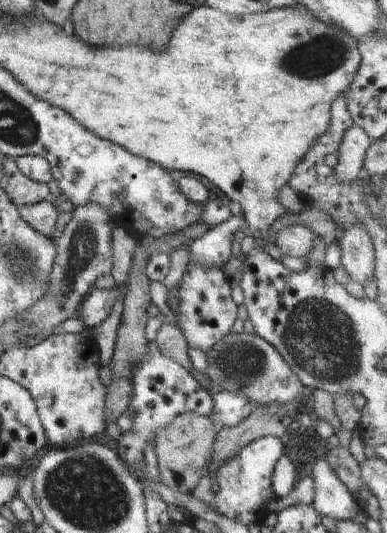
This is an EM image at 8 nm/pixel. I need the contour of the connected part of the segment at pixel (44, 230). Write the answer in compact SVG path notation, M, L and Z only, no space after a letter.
M52 202L16 207L20 217L34 230L50 240L54 240L58 212Z

